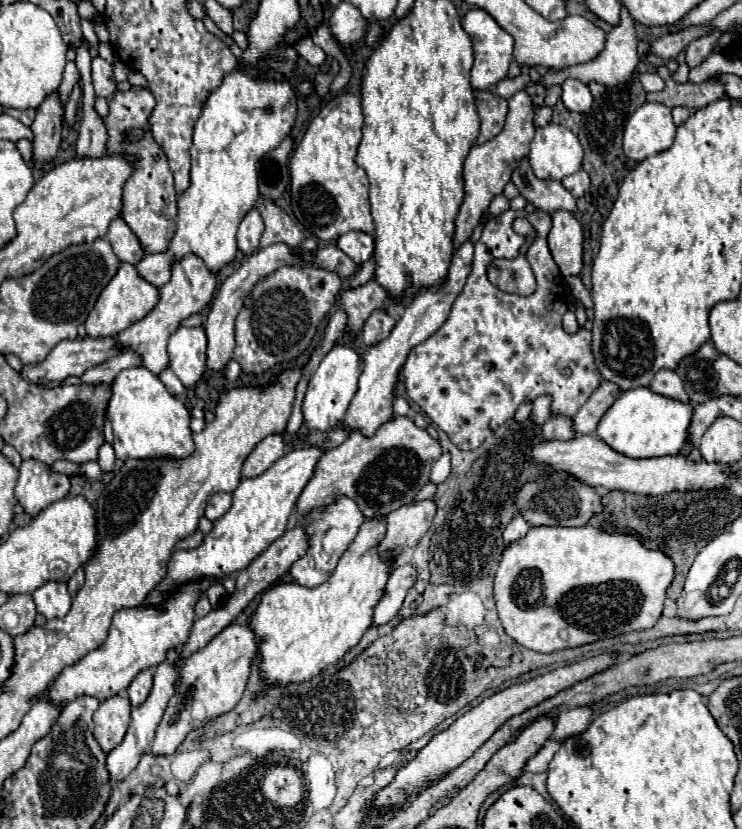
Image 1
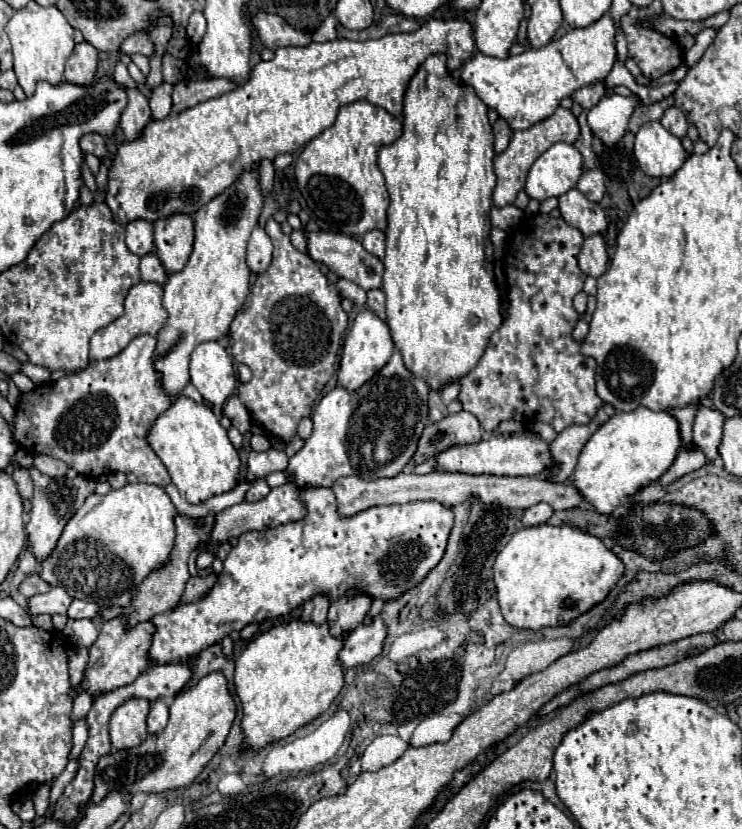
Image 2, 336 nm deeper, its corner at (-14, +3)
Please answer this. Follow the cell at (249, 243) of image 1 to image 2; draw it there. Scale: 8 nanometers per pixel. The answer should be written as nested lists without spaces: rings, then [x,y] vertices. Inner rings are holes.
[[[256,226],[248,240],[248,254],[246,254],[248,268],[254,274],[264,272],[270,266],[270,260],[272,260],[272,240],[264,228]]]

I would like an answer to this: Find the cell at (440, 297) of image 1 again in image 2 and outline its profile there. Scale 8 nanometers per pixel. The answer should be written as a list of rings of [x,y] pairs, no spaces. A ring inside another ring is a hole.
[[[394,350],[388,364],[368,380],[358,392],[348,392],[340,386],[330,390],[314,408],[312,422],[314,430],[308,440],[304,440],[304,446],[300,452],[296,452],[288,460],[288,476],[292,476],[292,482],[298,488],[310,488],[310,486],[326,486],[332,488],[340,478],[344,476],[358,476],[362,480],[376,480],[376,478],[388,478],[396,476],[404,470],[410,456],[414,454],[414,448],[418,444],[418,436],[422,434],[422,428],[428,422],[428,384],[414,376],[402,360],[402,354]]]

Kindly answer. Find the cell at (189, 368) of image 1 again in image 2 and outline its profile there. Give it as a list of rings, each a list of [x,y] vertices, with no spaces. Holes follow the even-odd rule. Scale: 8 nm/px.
[[[202,342],[192,352],[190,382],[212,406],[222,406],[236,390],[236,372],[230,354],[216,342]]]

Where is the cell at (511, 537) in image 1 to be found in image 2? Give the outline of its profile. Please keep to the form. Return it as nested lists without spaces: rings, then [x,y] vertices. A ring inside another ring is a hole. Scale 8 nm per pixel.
[[[536,504],[536,506],[530,506],[524,516],[522,516],[522,524],[524,526],[536,526],[536,524],[544,524],[548,522],[548,518],[552,516],[552,506],[550,504]]]

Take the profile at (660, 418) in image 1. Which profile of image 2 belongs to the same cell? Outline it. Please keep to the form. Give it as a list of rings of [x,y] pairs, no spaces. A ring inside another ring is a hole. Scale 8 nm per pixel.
[[[638,406],[632,412],[616,412],[584,446],[572,482],[598,512],[612,514],[622,498],[634,496],[646,484],[658,480],[674,462],[682,446],[680,424],[668,412]]]

